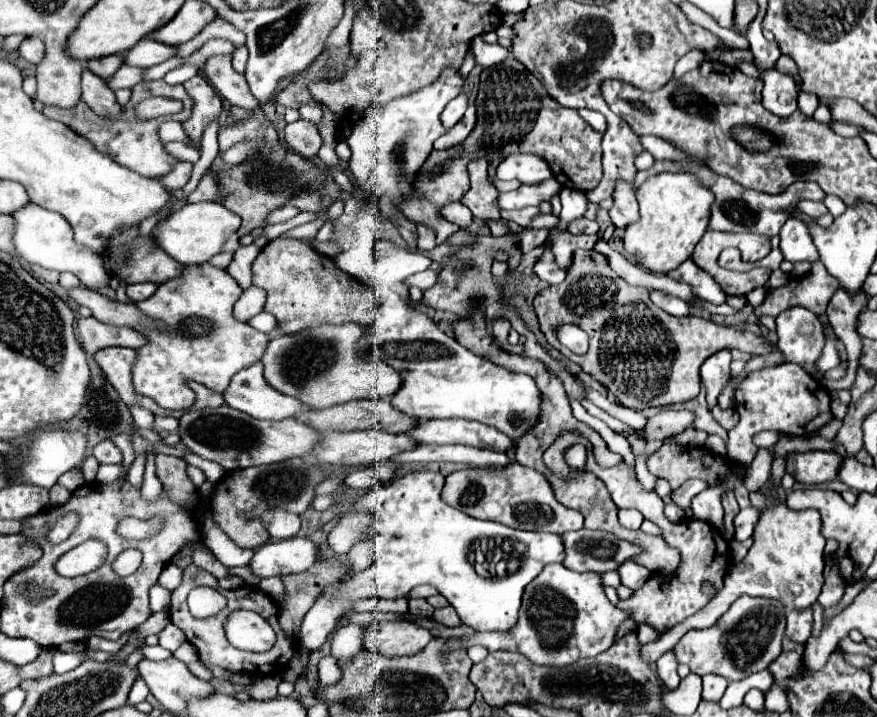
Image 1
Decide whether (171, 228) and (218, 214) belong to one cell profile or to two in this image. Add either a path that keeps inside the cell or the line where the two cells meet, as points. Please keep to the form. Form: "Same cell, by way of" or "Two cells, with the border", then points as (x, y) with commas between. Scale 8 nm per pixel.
Same cell, by way of (194, 223)

